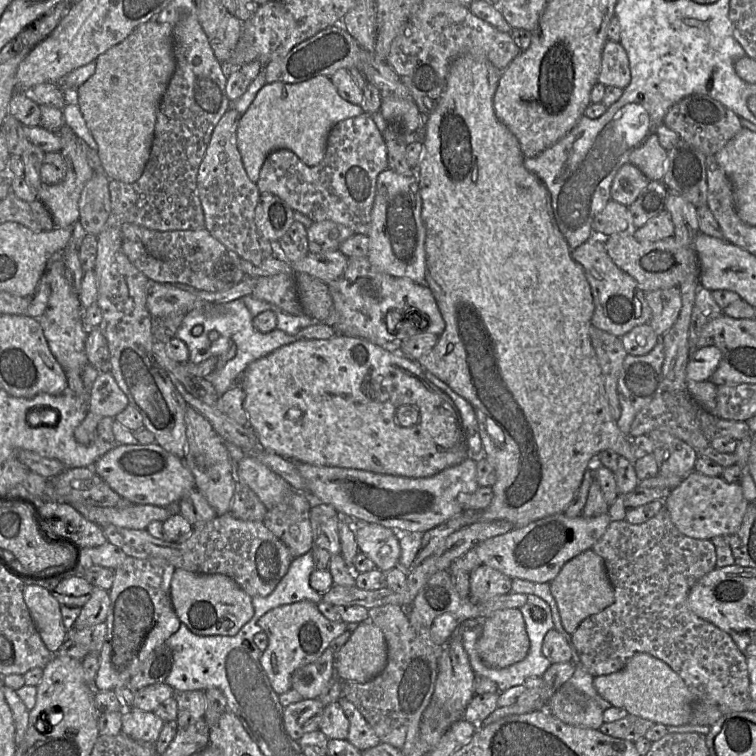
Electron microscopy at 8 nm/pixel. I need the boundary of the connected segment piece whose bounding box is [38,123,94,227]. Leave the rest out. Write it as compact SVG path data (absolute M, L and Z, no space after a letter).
M64 123L58 131L62 141L61 155L67 164L65 178L57 184L43 184L38 190L38 199L50 211L55 226L75 226L80 218L79 199L86 183L93 176L94 171L87 162L86 156L82 151L81 138L74 130Z

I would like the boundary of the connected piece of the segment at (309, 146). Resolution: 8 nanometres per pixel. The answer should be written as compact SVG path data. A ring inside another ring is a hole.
M316 76L299 83L266 83L257 93L255 99L240 117L237 127L237 147L241 154L243 166L249 179L256 183L267 156L278 149L287 149L295 153L307 166L318 165L324 158L327 139L331 129L340 121L366 114L359 105L344 100L338 93L331 79Z

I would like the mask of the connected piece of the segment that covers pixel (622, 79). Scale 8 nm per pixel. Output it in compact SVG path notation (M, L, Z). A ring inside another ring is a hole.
M608 40L605 44L598 81L605 87L614 86L621 89L630 84L629 58L620 43Z

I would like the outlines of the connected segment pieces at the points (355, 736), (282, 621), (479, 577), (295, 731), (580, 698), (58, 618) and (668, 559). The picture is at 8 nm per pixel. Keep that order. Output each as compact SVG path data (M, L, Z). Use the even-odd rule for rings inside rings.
M342 696L338 702L349 720L347 740L351 744L359 750L365 751L381 743L373 728L352 702Z
M311 601L278 606L261 616L258 624L268 638L268 645L261 653L260 663L271 687L278 695L292 689L291 676L296 669L316 661L333 639L347 631L345 622L328 620L318 610L317 604Z
M481 564L469 573L473 601L486 601L511 592L512 579L500 571Z
M319 698L302 699L285 707L283 719L286 731L299 741L304 734L319 729L324 708Z
M568 681L549 697L546 710L562 722L574 726L599 729L604 723L601 707Z
M34 584L25 586L24 601L44 644L57 653L67 636L61 604L49 590Z
M663 506L654 517L642 524L630 524L626 520L610 522L592 550L604 561L615 599L601 612L584 619L571 634L585 670L593 677L608 675L623 669L636 653L647 653L668 664L695 695L689 725L711 727L729 713L753 711L745 654L738 649L728 633L695 615L688 605L692 586L716 568L716 547L711 540L682 534Z

